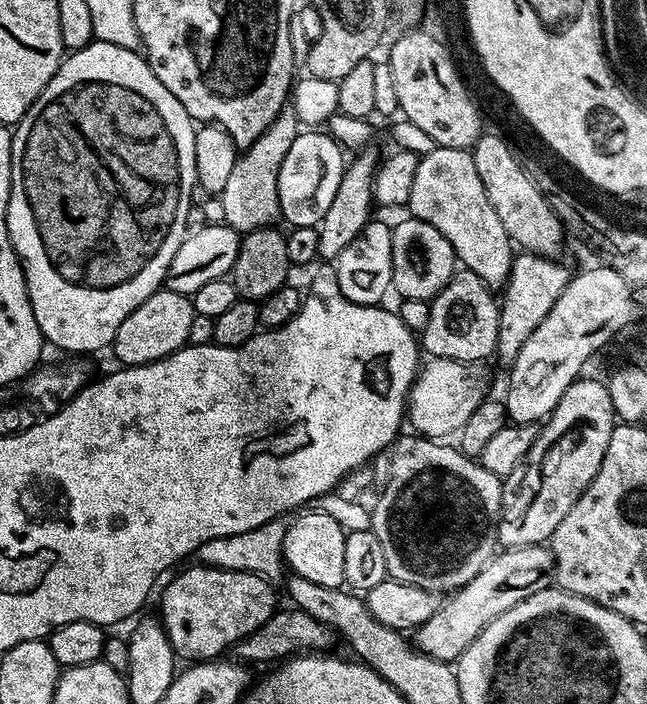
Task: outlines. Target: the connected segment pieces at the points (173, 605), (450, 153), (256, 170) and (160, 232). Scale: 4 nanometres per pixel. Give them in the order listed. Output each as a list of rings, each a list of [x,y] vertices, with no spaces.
[[[195,567],[188,568],[185,572],[177,571],[177,576],[165,586],[164,593],[160,596],[158,619],[164,625],[170,646],[176,651],[177,657],[184,659],[185,656],[185,661],[188,662],[203,662],[217,659],[221,654],[227,653],[224,652],[227,648],[229,651],[230,646],[258,630],[262,622],[266,622],[266,618],[270,618],[277,611],[278,604],[275,594],[272,593],[273,585],[263,575],[225,568]]]
[[[437,147],[432,153],[419,157],[406,208],[412,211],[409,213],[415,219],[430,222],[438,234],[443,234],[446,242],[454,246],[457,261],[474,270],[474,274],[478,274],[489,288],[496,290],[507,284],[514,245],[506,234],[506,226],[502,226],[498,214],[494,214],[490,198],[486,198],[482,178],[478,178],[478,169],[469,149]]]
[[[291,110],[282,111],[250,147],[237,155],[234,170],[230,170],[230,178],[218,194],[220,208],[224,211],[222,220],[229,228],[247,234],[277,223],[280,216],[278,170],[282,166],[282,158],[286,158],[286,150],[290,150],[294,138],[301,131],[302,125],[297,120],[296,113]]]
[[[101,40],[65,55],[54,78],[50,78],[42,94],[38,94],[30,110],[26,110],[20,123],[15,125],[12,132],[12,189],[6,214],[8,237],[24,270],[30,306],[40,327],[40,335],[45,341],[60,348],[64,354],[103,353],[118,334],[118,326],[126,322],[128,315],[138,306],[142,306],[142,302],[146,302],[150,294],[161,291],[170,262],[190,228],[188,211],[192,208],[192,188],[194,192],[197,187],[194,166],[196,130],[197,125],[182,106],[182,102],[178,102],[178,98],[174,98],[174,94],[170,94],[170,90],[166,90],[166,86],[158,82],[154,70],[139,51],[114,46]]]

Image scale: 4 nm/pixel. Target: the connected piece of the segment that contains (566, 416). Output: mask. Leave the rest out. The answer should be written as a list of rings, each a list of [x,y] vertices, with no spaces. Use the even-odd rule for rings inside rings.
[[[603,379],[575,380],[558,406],[537,431],[534,446],[524,460],[502,480],[500,518],[496,521],[496,539],[504,548],[517,548],[551,541],[554,530],[570,514],[574,502],[590,486],[602,466],[610,434],[618,419],[610,390]]]

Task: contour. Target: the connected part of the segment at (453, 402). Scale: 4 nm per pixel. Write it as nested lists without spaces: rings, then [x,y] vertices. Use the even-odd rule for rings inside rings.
[[[429,357],[417,373],[406,401],[406,418],[417,435],[444,440],[459,433],[470,415],[487,397],[492,374],[488,364],[481,361],[464,363],[459,360]]]

